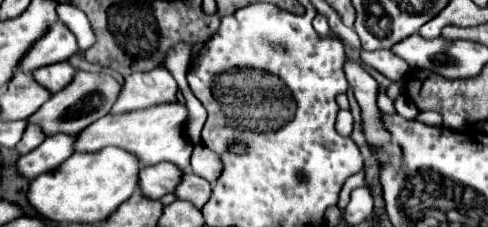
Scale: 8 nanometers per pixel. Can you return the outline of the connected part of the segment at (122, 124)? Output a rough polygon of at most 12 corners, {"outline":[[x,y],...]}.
{"outline":[[180,103],[106,115],[74,151],[120,147],[190,171]]}

